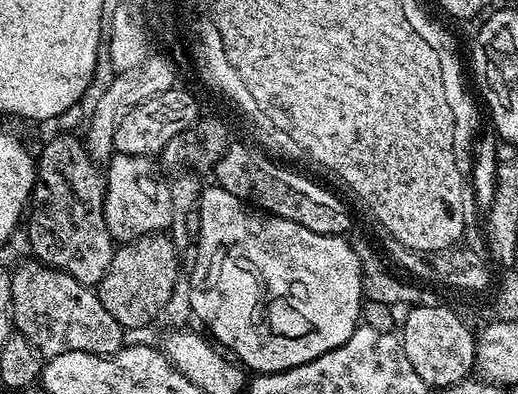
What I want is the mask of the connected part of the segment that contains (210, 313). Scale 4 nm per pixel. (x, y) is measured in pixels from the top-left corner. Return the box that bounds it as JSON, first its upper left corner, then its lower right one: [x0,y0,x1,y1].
[189,185,363,373]

